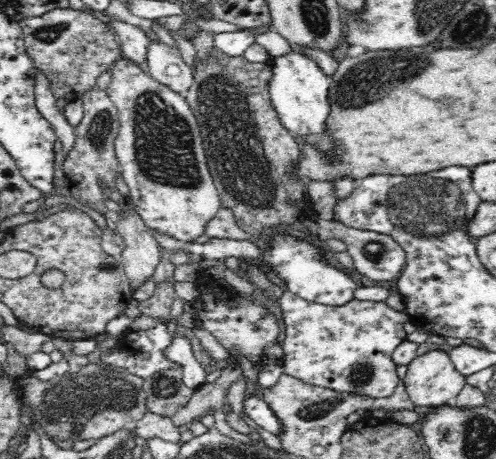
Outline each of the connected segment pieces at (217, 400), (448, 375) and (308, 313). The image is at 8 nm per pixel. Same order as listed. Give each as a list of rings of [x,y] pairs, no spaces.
[[[238,362],[230,364],[228,368],[222,370],[221,375],[216,380],[204,384],[204,388],[193,391],[192,398],[186,406],[182,406],[174,416],[172,416],[175,426],[180,426],[188,422],[198,414],[207,410],[222,410],[227,404],[226,395],[232,383],[243,378],[243,371]]]
[[[430,350],[420,356],[416,355],[407,364],[403,387],[418,409],[424,410],[454,401],[455,396],[458,396],[462,387],[466,386],[465,380],[466,376],[456,369],[446,351]]]
[[[289,290],[284,292],[281,298],[278,300],[278,308],[280,308],[280,316],[282,316],[282,324],[284,324],[284,342],[281,346],[283,348],[283,355],[279,361],[279,364],[283,366],[283,372],[290,376],[299,378],[300,380],[306,381],[311,385],[326,387],[334,389],[340,393],[360,393],[362,395],[368,395],[372,398],[390,398],[396,388],[398,388],[400,381],[396,376],[396,365],[392,362],[391,354],[392,351],[405,341],[407,336],[402,324],[408,321],[407,316],[401,312],[396,312],[392,308],[388,307],[384,301],[380,302],[368,302],[366,300],[352,299],[350,302],[343,304],[342,306],[328,306],[318,304],[316,302],[308,302],[295,294],[292,294]]]

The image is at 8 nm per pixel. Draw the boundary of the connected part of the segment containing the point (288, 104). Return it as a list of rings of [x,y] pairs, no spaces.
[[[294,51],[271,57],[269,64],[271,75],[267,82],[268,96],[282,125],[294,134],[296,139],[308,137],[322,153],[325,153],[326,149],[332,151],[333,142],[325,136],[325,118],[330,110],[327,94],[331,79],[324,73],[324,69],[312,57]]]

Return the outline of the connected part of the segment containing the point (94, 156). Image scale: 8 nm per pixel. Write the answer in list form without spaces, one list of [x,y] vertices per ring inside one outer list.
[[[98,86],[87,90],[80,98],[84,112],[83,118],[79,126],[75,128],[74,148],[63,160],[62,166],[65,176],[55,179],[55,184],[59,188],[64,187],[65,190],[69,190],[74,195],[74,199],[84,205],[104,213],[108,210],[103,206],[103,201],[106,198],[102,195],[100,187],[96,185],[96,179],[101,177],[107,181],[109,186],[115,188],[112,169],[115,166],[119,169],[119,162],[114,156],[113,148],[119,131],[119,114],[107,91]]]

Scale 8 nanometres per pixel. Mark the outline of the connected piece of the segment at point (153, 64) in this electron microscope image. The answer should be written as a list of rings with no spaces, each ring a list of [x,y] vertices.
[[[152,39],[146,52],[143,66],[149,75],[170,89],[186,94],[193,83],[193,70],[184,61],[178,47]]]

